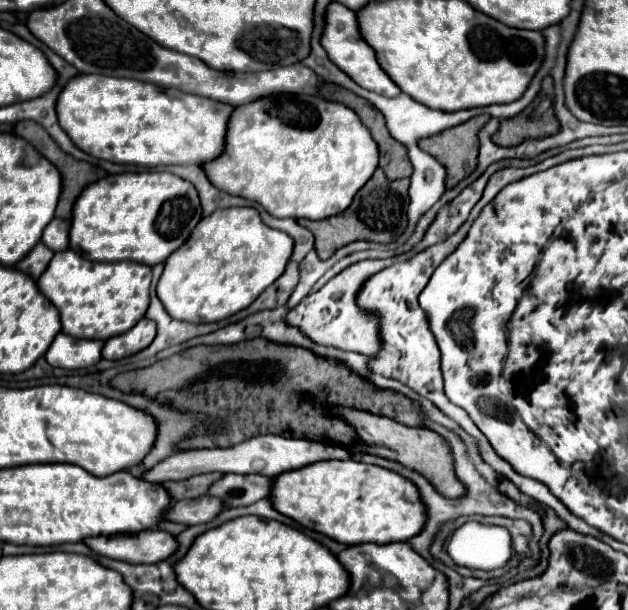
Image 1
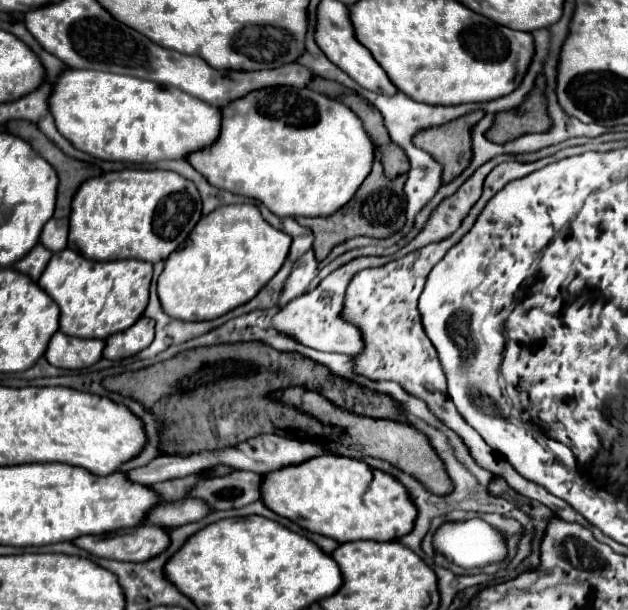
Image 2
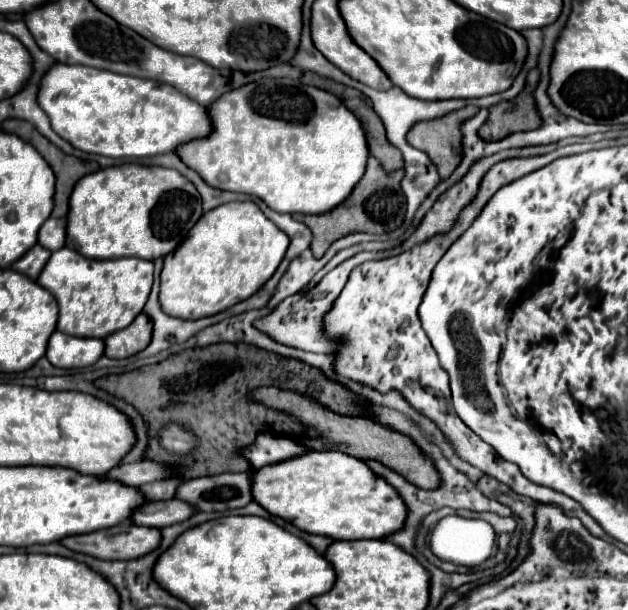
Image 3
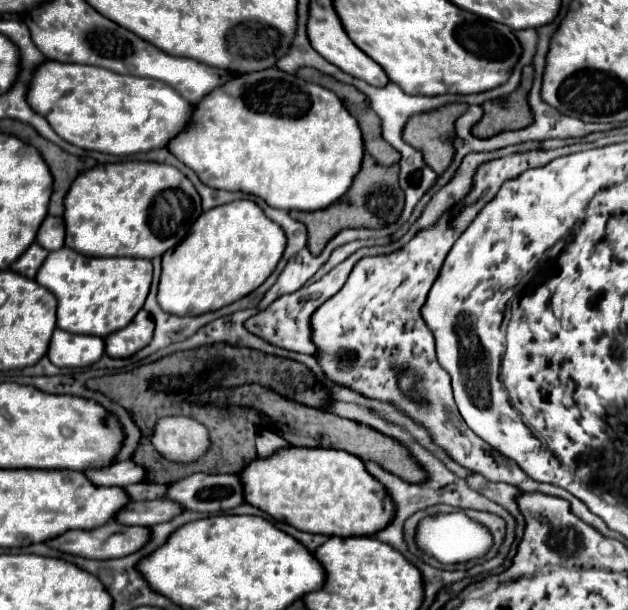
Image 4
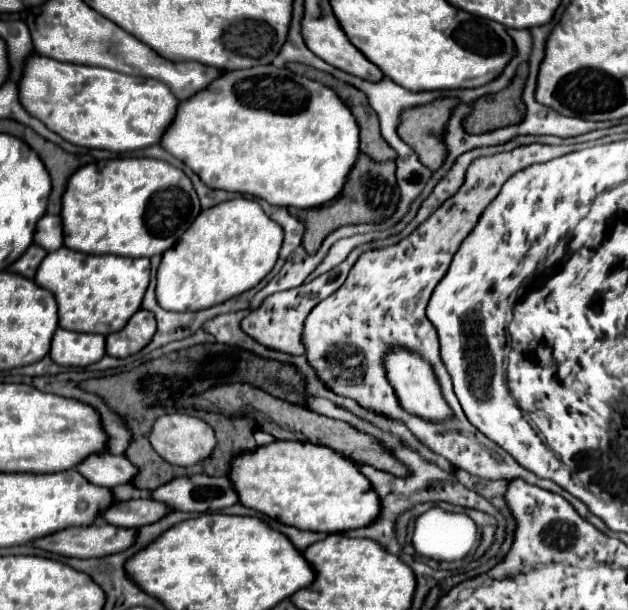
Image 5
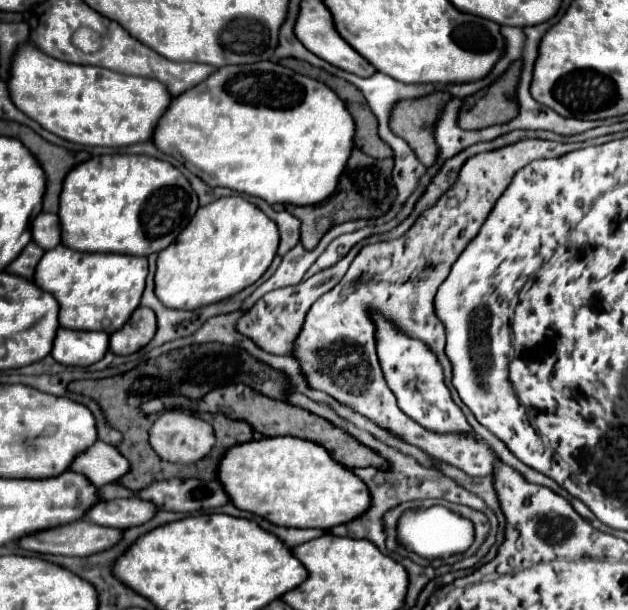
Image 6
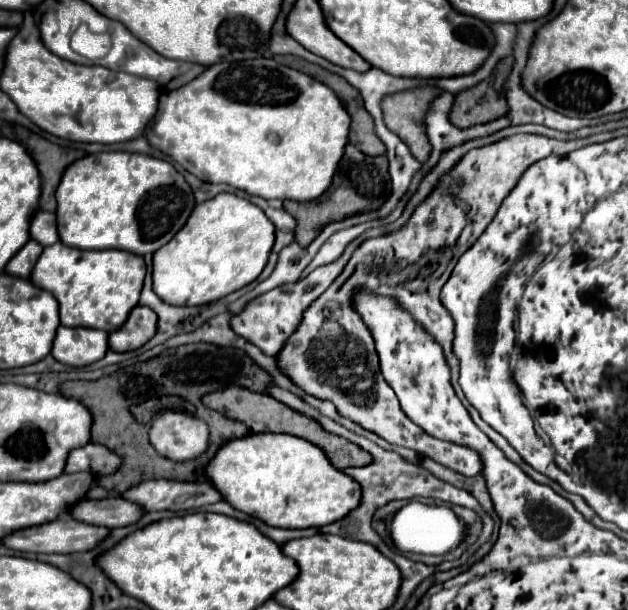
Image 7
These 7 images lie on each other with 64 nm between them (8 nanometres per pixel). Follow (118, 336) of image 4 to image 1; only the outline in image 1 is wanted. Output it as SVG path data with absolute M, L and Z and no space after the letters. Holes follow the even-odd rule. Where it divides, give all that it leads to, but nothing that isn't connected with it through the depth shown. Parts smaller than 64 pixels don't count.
M144 318L144 320L140 320L140 324L136 324L136 328L106 340L106 344L102 348L102 356L106 360L120 360L120 358L132 356L132 354L148 348L152 344L154 336L156 336L156 324L148 318Z

